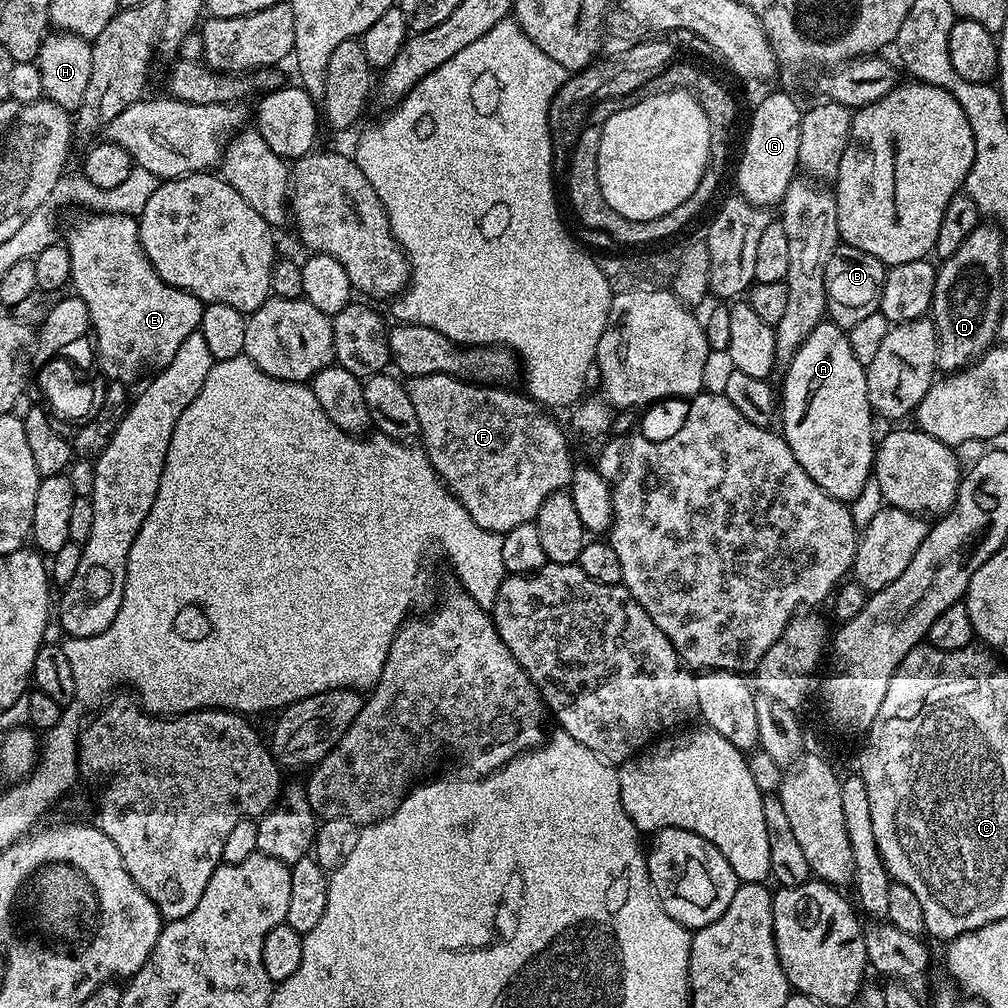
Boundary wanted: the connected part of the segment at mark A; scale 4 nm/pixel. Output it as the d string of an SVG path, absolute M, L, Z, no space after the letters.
M822 322L810 332L810 338L798 346L794 358L786 365L784 396L782 392L782 435L790 446L794 458L822 486L826 494L836 500L851 502L862 493L863 487L874 472L874 443L870 438L870 420L873 414L866 390L868 377L865 365L854 358L845 329L839 323Z

